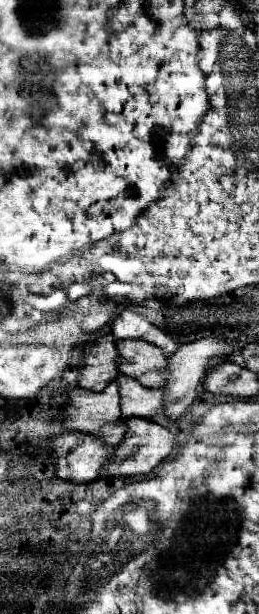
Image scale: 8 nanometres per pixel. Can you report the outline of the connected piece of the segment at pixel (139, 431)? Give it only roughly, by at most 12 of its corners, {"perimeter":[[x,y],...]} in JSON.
{"perimeter":[[147,419],[127,431],[101,477],[145,475],[177,437]]}

